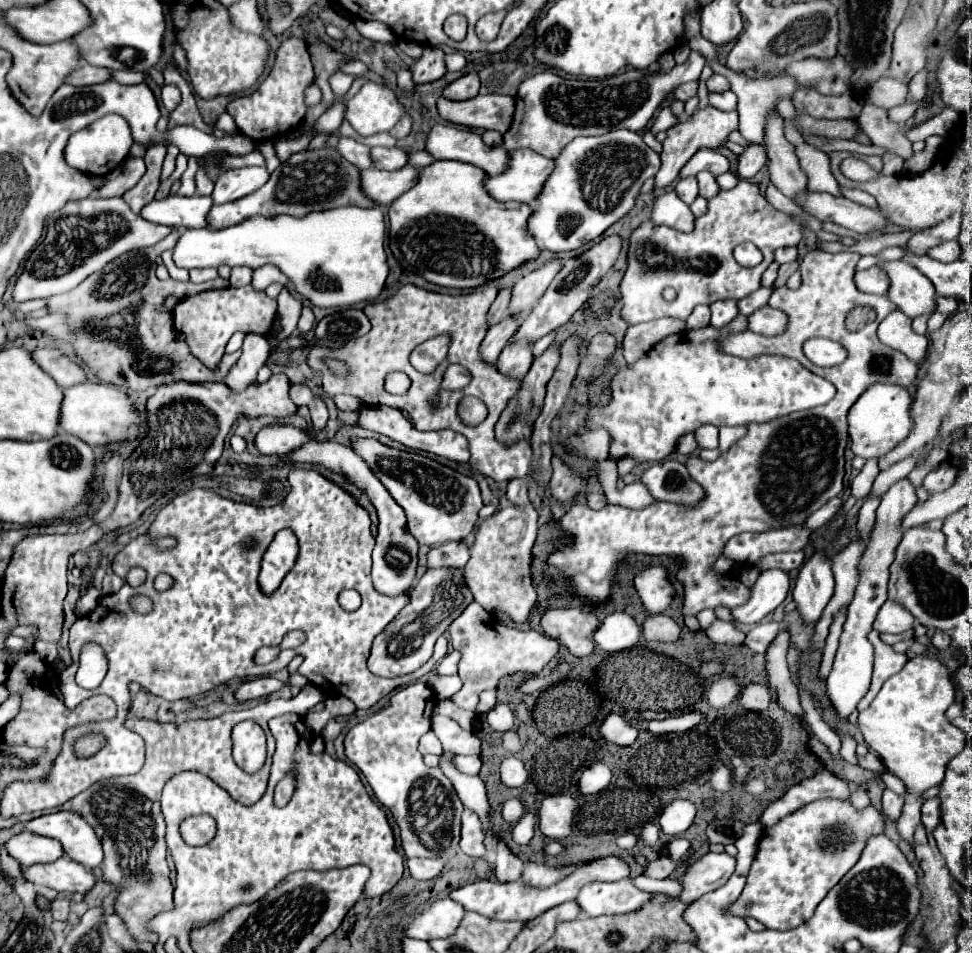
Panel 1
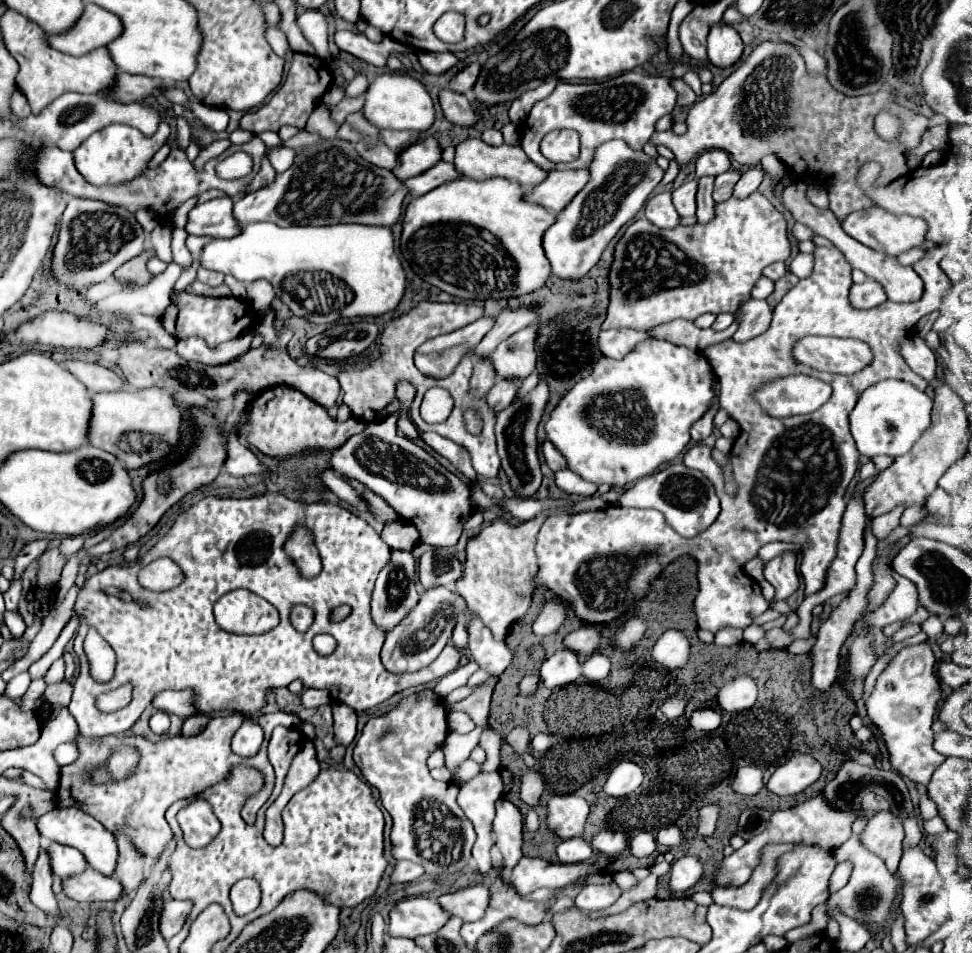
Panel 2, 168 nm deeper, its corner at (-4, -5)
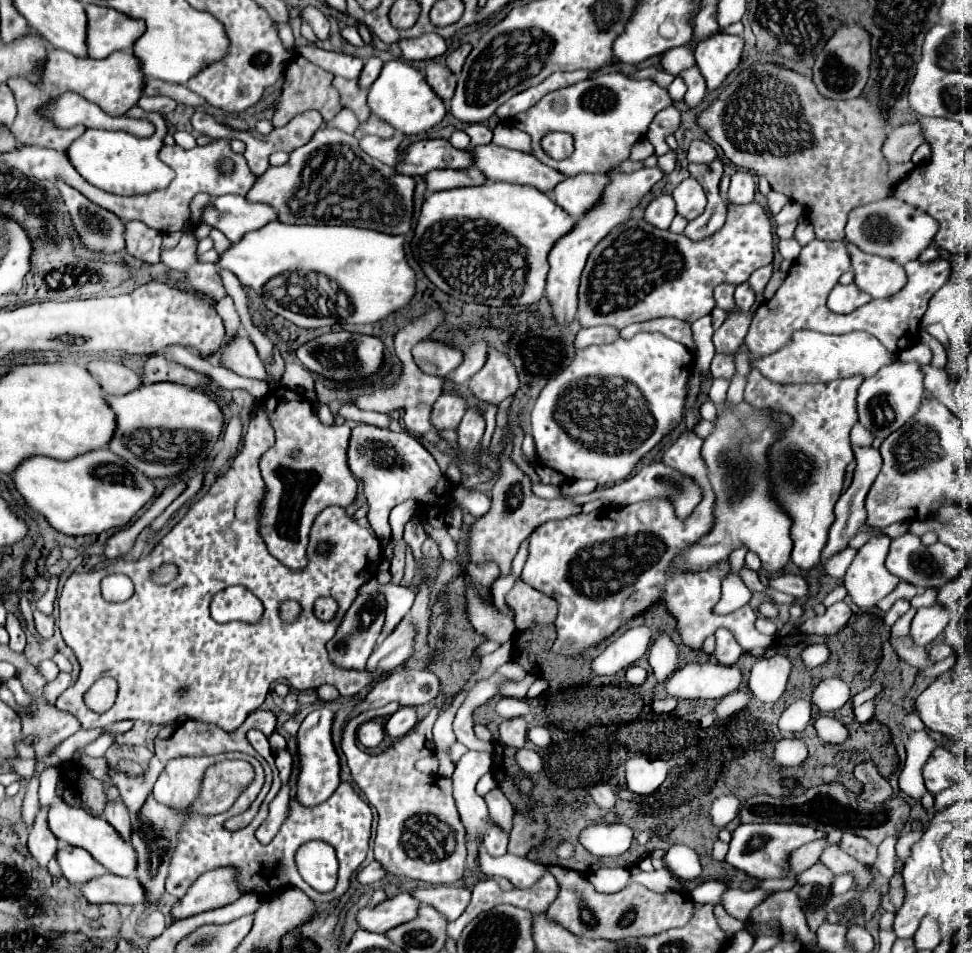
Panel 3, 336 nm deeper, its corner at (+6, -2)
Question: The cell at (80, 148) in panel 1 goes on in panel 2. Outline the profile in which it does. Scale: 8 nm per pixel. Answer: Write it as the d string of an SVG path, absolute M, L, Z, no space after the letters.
M160 122L160 128L154 136L144 136L140 134L136 128L132 126L124 126L124 124L112 124L106 126L98 132L94 132L88 140L84 140L76 152L74 152L74 160L76 160L76 168L80 170L80 174L96 186L118 186L124 182L130 182L134 178L138 178L146 168L148 162L152 160L152 156L160 150L162 144L166 144L170 136L170 126L166 122Z

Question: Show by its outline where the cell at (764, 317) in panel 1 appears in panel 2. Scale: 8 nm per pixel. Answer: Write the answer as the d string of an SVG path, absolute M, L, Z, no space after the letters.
M766 300L742 302L736 310L738 330L732 336L732 340L746 342L760 336L764 330L768 330L770 320L772 320L772 308L766 304Z

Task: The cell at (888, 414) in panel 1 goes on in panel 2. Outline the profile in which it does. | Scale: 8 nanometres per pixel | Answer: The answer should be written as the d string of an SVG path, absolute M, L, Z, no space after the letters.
M882 380L862 392L850 414L850 432L860 454L874 458L880 454L900 456L912 448L912 442L930 426L932 398L904 380Z

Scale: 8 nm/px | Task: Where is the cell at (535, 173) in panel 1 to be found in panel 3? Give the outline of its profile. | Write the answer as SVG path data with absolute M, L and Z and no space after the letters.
M582 173L566 177L562 183L558 183L558 187L552 189L552 197L554 203L558 203L570 217L578 219L586 209L590 209L600 199L600 193L606 183L608 177L600 173Z

